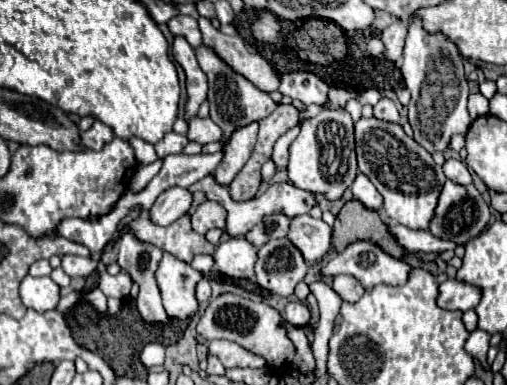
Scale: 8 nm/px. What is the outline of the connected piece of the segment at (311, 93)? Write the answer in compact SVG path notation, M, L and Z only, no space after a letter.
M289 72L279 74L279 78L279 92L293 100L301 100L303 104L323 104L327 100L329 86L311 72Z

